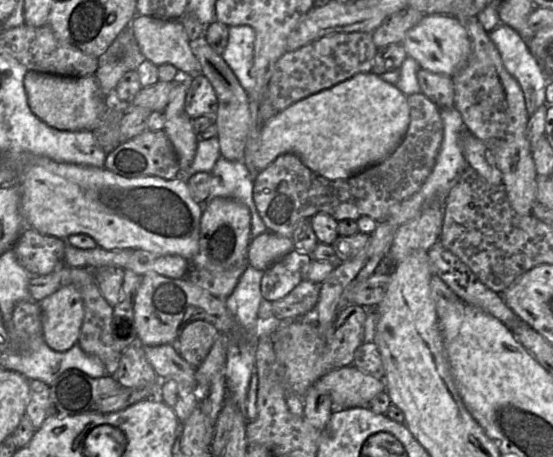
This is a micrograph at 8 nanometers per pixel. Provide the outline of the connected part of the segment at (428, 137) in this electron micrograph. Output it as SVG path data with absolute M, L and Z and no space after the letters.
M422 92L407 95L407 101L410 108L410 122L398 147L382 162L369 166L353 176L345 179L327 179L312 171L294 153L279 155L260 171L254 181L253 200L267 230L283 237L292 238L296 224L303 218L310 219L318 212L329 214L336 221L357 220L364 215L376 221L382 221L388 216L391 207L418 192L435 165L443 139L443 122L440 108Z

